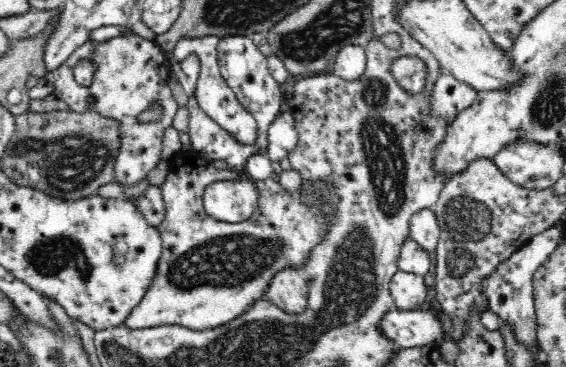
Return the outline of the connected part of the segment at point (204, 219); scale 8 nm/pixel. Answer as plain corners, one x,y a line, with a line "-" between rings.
181,151
170,163
170,171
166,176
166,181
162,185
161,193
165,203
165,218
162,223
157,226
161,233
163,241
163,250
161,251
161,258
154,279
146,292
146,295
140,300
140,303
131,311
131,314
126,318
123,323
124,326
130,329
146,329
151,327
160,327
167,325
178,325
186,328
190,328
196,331
209,330
210,328
220,327
241,315
244,315
250,307
252,307
258,300
266,298
267,287
270,285
271,279
276,273
288,268
303,269
305,263
311,256
311,251
318,245
321,244
327,236
327,231
331,226
331,219
335,216
335,203
331,201
331,195
334,191
334,186
330,182
326,182
325,179
310,179
310,182
302,183
301,187
294,192
288,192
284,190
280,183
276,183
272,178
258,181
258,205
254,209
254,213
250,216
250,219
244,220
240,223
226,223
222,220
214,219
206,213
202,194
206,186
212,185
220,180
234,179
237,177
236,172
230,169
217,169
213,164
212,160
200,156
199,153
192,151

